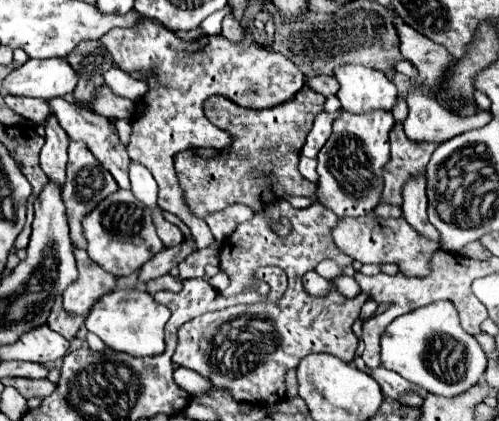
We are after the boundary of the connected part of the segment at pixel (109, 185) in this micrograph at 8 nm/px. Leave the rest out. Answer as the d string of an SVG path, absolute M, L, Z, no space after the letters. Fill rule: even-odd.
M70 142L68 166L66 166L66 184L62 188L62 200L66 204L70 238L72 238L74 246L84 248L84 244L86 244L86 240L82 238L82 224L80 224L82 216L86 216L94 206L98 206L98 202L102 202L102 198L106 198L108 194L114 194L116 190L118 190L118 184L114 182L110 172L94 158L94 154L90 154L82 142Z

